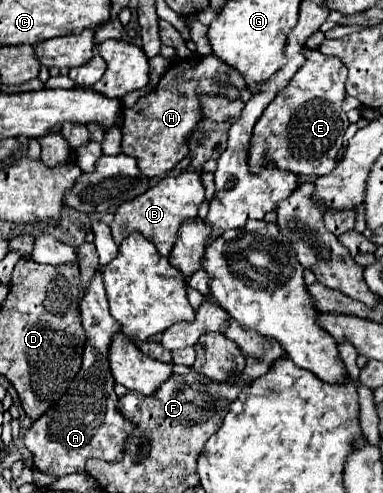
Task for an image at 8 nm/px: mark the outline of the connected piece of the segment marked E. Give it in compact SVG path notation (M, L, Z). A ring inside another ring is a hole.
M306 48L304 54L306 64L292 76L288 86L274 96L274 102L268 104L254 126L250 140L250 170L254 174L272 162L298 176L320 178L330 174L338 162L344 132L350 124L346 112L342 110L348 70L340 58L326 56L316 48Z

